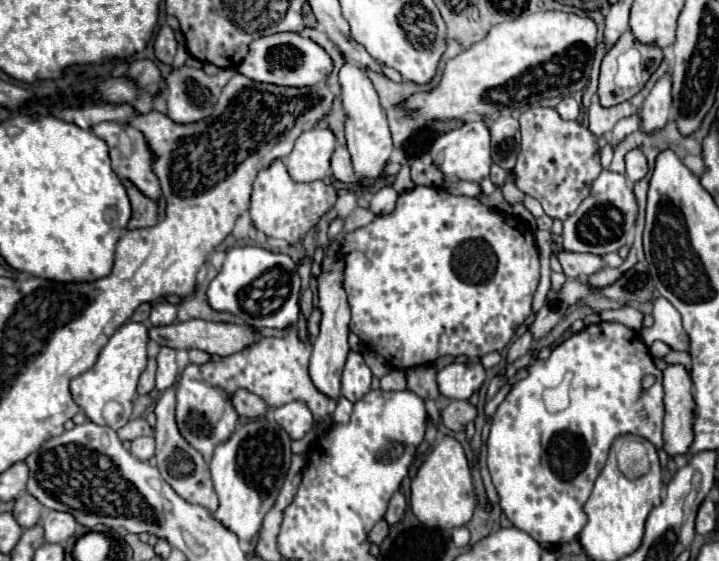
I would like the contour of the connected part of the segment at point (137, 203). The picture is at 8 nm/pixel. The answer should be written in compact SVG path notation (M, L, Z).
M124 179L122 183L124 183L124 187L128 191L128 197L130 197L130 203L132 203L132 219L128 223L128 229L152 227L158 219L156 203L152 199L148 199L132 181Z

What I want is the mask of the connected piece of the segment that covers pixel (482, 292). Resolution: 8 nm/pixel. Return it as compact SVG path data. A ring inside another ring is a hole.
M414 187L406 193L402 193L394 213L390 213L386 217L374 217L374 221L368 223L366 227L346 233L342 253L348 255L346 271L344 271L344 287L346 287L348 303L352 309L350 331L356 333L362 339L362 343L366 343L376 355L384 357L384 361L394 369L410 369L416 365L428 365L428 363L434 363L440 355L482 357L492 351L502 351L510 343L516 329L532 313L532 295L540 281L540 261L538 261L534 233L518 217L498 213L496 209L486 207L484 203L480 203L474 197L452 195L442 187Z

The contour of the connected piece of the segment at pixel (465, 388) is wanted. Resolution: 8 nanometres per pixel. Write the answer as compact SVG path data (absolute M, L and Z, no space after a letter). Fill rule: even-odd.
M452 363L438 371L438 389L448 399L470 399L470 395L480 389L486 373L480 363L462 365Z

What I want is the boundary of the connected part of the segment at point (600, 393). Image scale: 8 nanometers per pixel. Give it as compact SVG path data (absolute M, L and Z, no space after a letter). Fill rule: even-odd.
M602 321L596 325L588 325L584 331L554 347L552 355L546 361L534 359L530 365L530 375L514 383L514 389L496 409L486 441L488 471L498 491L500 507L512 521L512 525L530 533L538 543L568 543L578 537L578 533L586 525L586 499L590 497L592 485L606 463L612 441L618 435L632 433L648 439L656 449L662 447L662 395L662 371L656 369L650 351L642 343L640 335L620 323ZM568 373L574 373L570 407L560 413L548 413L542 399L550 399L550 391L554 391L554 387L560 387ZM644 375L656 377L656 383L650 389L642 389Z

